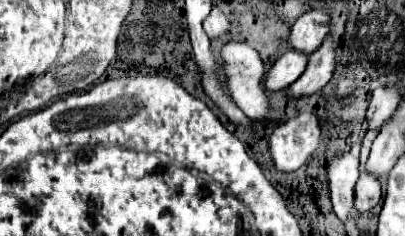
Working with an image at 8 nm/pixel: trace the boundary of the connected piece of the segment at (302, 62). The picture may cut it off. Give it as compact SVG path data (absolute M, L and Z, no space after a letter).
M288 50L284 56L276 60L276 64L270 68L268 78L266 78L266 88L268 90L282 90L296 82L302 72L308 66L308 54L300 54L298 50Z

